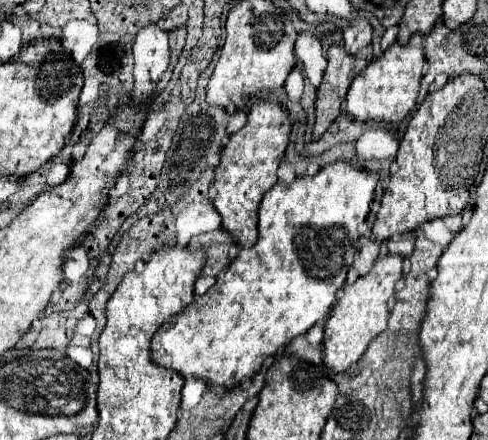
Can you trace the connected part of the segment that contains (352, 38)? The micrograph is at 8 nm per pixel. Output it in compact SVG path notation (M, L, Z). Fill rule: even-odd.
M355 18L355 22L351 26L347 26L343 30L343 48L347 54L357 54L361 48L371 44L371 26L365 18Z

